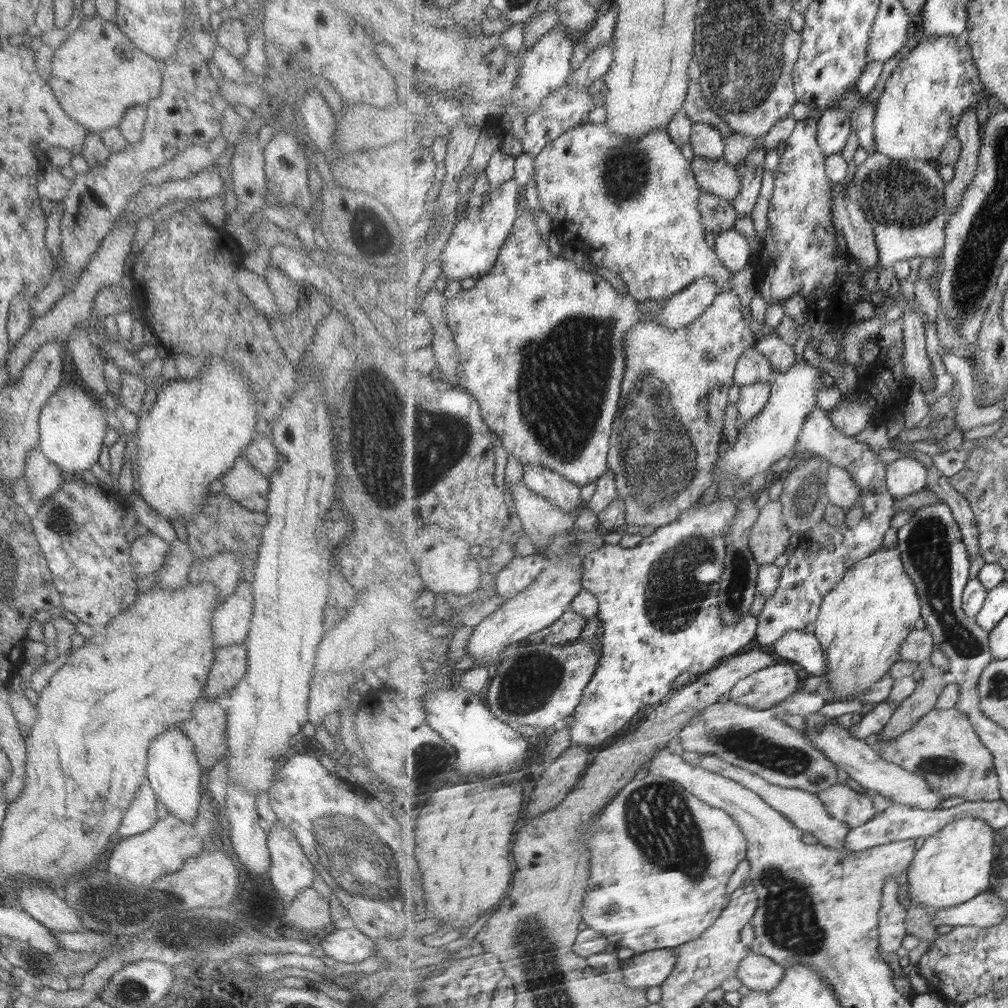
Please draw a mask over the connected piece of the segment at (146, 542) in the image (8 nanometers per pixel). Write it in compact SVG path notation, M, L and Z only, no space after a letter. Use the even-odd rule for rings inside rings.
M150 532L135 538L128 552L135 579L155 573L162 565L167 548L168 544Z

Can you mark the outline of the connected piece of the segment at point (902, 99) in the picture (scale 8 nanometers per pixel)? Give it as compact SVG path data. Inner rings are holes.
M933 36L927 39L921 39L919 44L909 53L905 60L902 60L891 76L886 80L884 91L878 98L876 104L876 118L875 118L875 148L876 152L886 154L889 158L898 161L912 161L912 160L927 160L934 164L938 164L938 158L943 152L948 142L953 138L957 137L957 127L960 126L961 118L964 117L965 112L968 112L970 108L977 110L979 108L979 102L983 95L987 93L987 102L989 112L996 112L998 108L1005 107L1002 102L997 99L988 88L984 85L984 82L980 79L980 72L977 69L976 63L974 62L971 47L969 47L965 36Z

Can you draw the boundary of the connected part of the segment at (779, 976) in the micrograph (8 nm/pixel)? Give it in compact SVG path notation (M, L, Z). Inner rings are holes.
M749 952L747 959L739 965L737 978L750 991L771 993L785 979L785 967L771 958Z

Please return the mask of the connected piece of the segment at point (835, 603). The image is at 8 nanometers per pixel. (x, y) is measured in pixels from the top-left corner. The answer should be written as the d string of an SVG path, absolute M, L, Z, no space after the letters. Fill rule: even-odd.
M899 544L893 549L881 548L873 556L857 562L847 570L839 586L825 597L820 609L820 617L814 623L814 633L824 647L826 658L828 658L828 669L822 677L832 683L830 689L836 694L829 701L841 702L840 696L867 690L890 674L892 666L902 660L901 645L913 630L920 627L921 620L921 596L916 582L910 577L904 565L903 552Z

